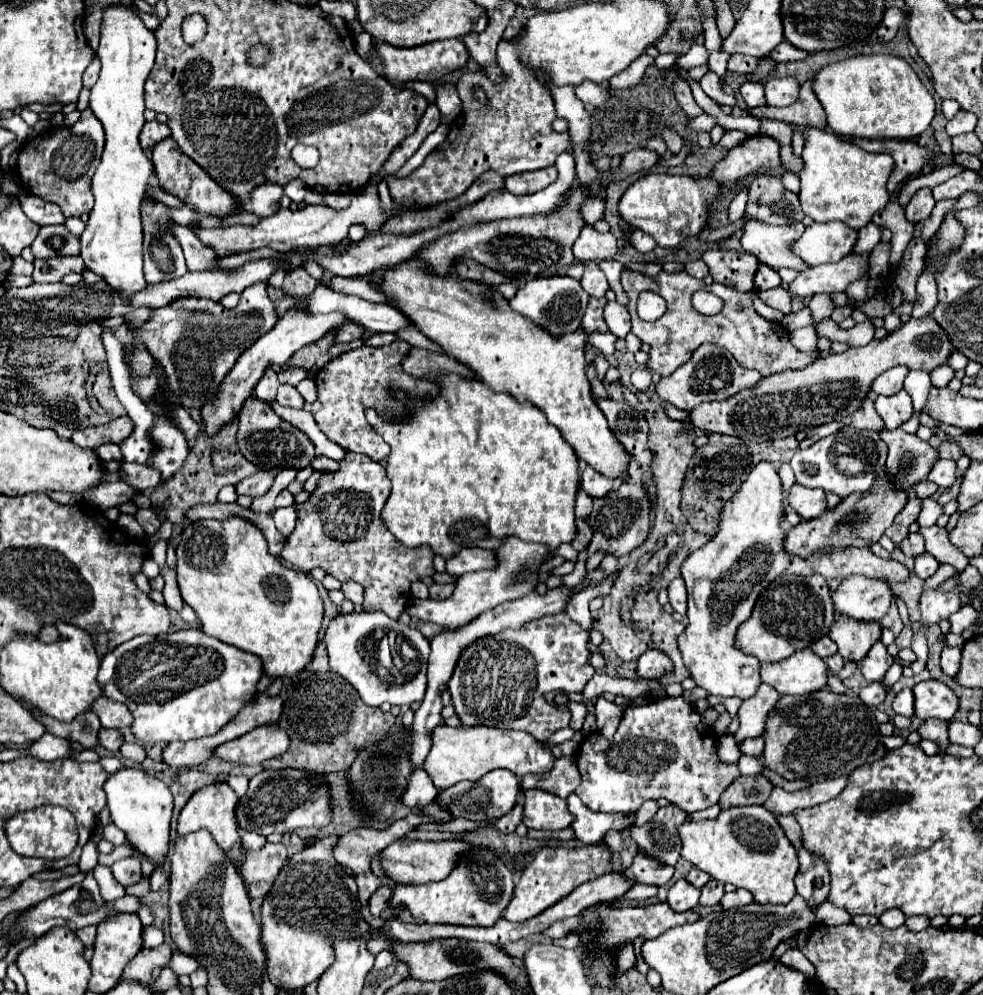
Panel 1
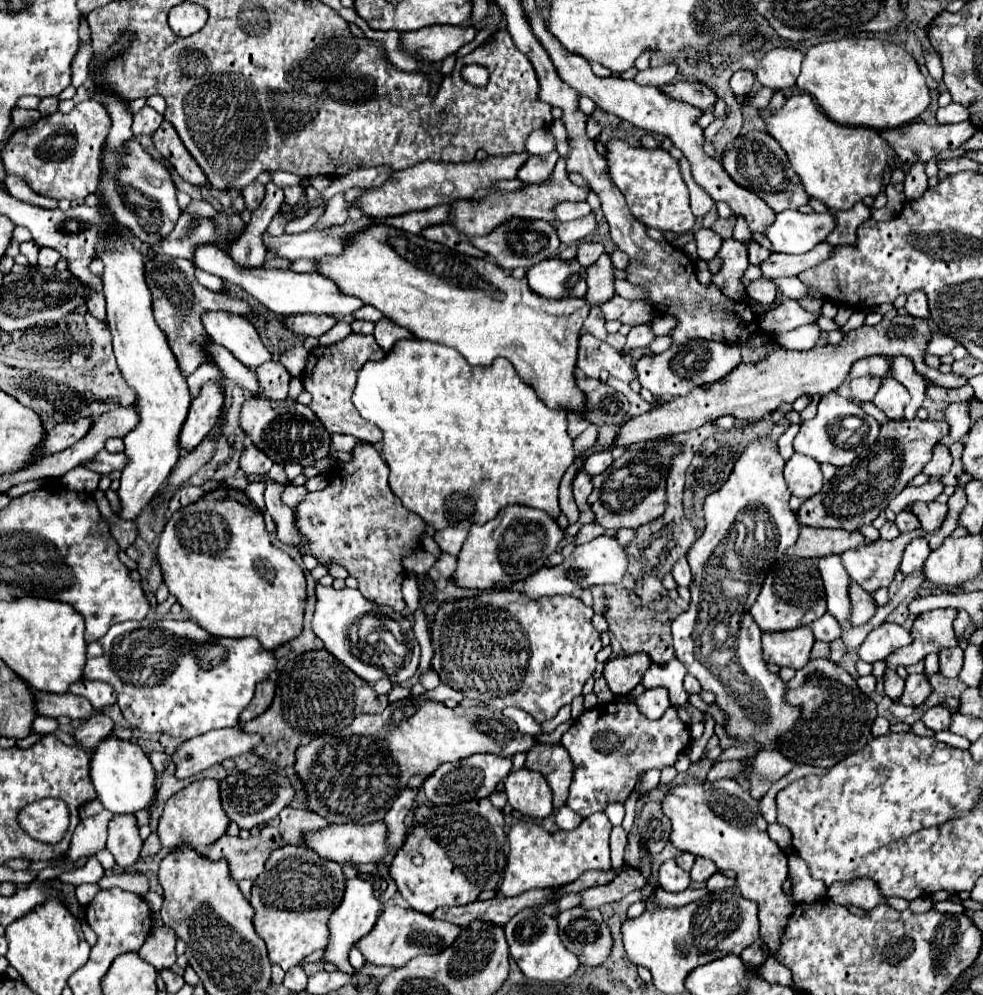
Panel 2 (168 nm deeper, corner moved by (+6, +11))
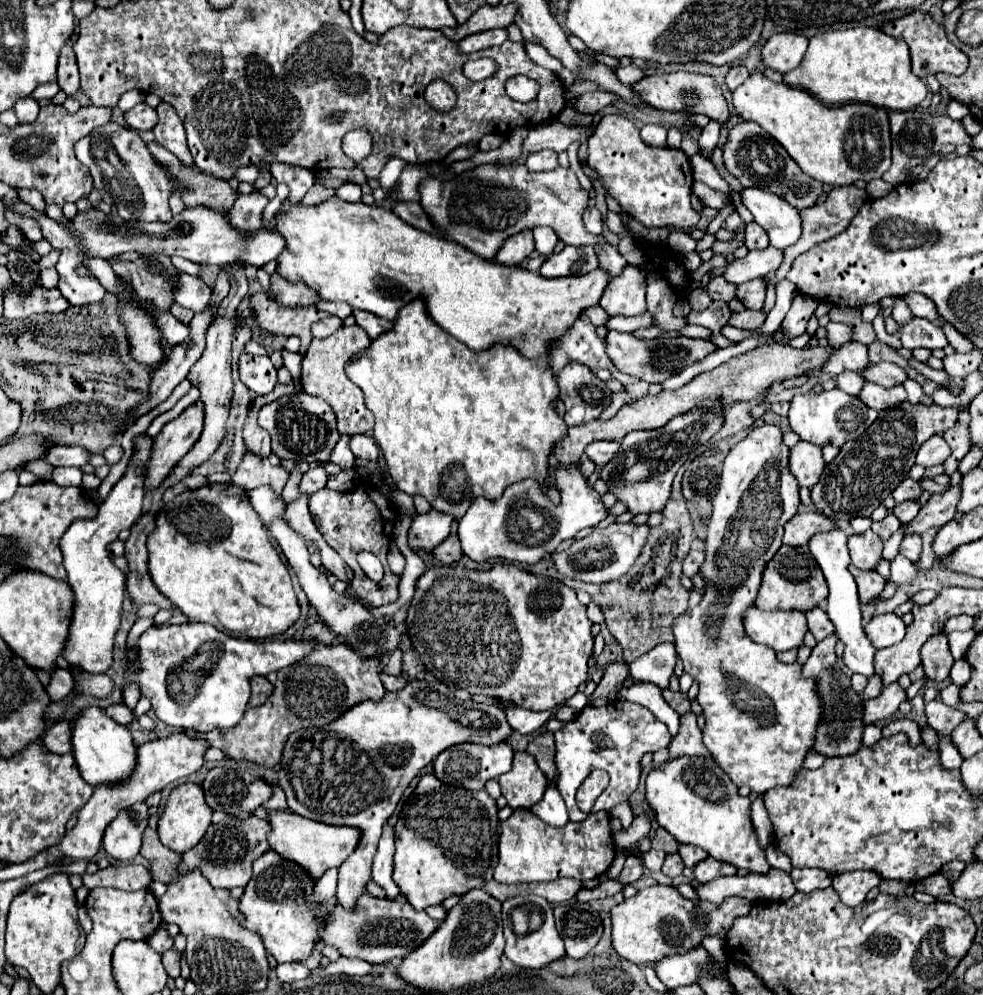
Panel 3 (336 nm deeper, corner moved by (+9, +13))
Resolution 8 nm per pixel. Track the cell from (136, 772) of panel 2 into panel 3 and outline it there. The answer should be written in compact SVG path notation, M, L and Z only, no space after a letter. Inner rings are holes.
M86 706L72 722L70 722L70 742L72 742L72 754L80 768L82 778L92 784L114 784L126 780L134 766L136 766L136 746L132 742L130 730L112 718L106 716L106 712L98 706Z

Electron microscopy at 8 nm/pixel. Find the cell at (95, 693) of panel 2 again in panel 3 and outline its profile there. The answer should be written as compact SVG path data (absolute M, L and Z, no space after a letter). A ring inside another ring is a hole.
M56 668L54 676L50 678L50 684L48 684L48 694L50 694L52 700L58 702L58 700L64 700L64 696L70 694L72 686L74 686L74 680L72 680L70 672L62 670L62 668Z

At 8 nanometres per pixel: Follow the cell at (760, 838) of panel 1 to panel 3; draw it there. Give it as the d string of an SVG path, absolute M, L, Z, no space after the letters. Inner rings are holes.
M678 756L668 760L660 768L650 770L646 778L646 802L650 810L656 814L658 824L666 828L678 842L700 846L712 858L730 862L738 868L746 868L748 872L766 874L770 870L770 864L766 862L766 854L760 848L756 834L752 830L750 798L744 798L738 794L738 786L730 784L730 778L726 776L726 772L722 772L722 768L718 768L714 760L702 758L702 756Z

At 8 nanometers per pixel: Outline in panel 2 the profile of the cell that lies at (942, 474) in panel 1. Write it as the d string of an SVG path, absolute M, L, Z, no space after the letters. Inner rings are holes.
M939 442L939 444L933 448L933 458L931 458L931 462L923 468L923 474L927 474L929 478L941 478L941 476L947 474L949 466L951 466L949 448Z

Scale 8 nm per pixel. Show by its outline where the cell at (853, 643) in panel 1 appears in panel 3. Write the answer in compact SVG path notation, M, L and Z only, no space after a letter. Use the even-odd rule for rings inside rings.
M852 564L848 566L848 570L852 572L856 584L858 584L858 592L860 592L860 602L866 604L868 600L872 600L874 596L878 596L884 590L886 580L878 574L878 572L866 572L860 568L854 568Z

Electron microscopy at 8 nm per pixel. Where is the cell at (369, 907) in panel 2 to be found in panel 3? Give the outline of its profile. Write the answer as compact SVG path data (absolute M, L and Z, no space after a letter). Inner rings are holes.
M432 678L410 680L402 690L386 692L384 698L378 702L364 700L358 706L348 708L342 716L338 716L338 720L326 724L326 728L304 728L292 732L284 744L278 770L278 780L282 790L286 792L290 810L310 820L344 824L360 830L358 848L338 868L336 900L342 906L352 908L356 904L356 898L364 892L366 882L370 880L370 866L378 848L378 840L382 836L382 828L392 816L404 788L416 774L420 774L426 764L430 764L440 752L444 752L452 744L498 744L504 742L510 734L512 728L506 722L506 712L498 704L466 704L452 692L452 688Z

